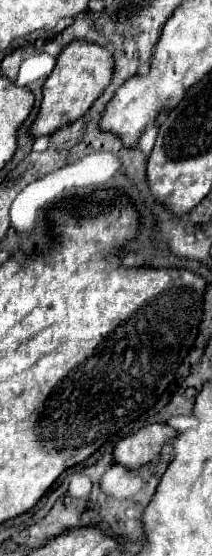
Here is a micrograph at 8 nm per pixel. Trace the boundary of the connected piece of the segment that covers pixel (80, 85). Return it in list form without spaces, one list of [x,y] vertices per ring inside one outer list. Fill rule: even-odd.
[[[72,41],[68,47],[64,47],[64,51],[58,55],[54,71],[50,73],[50,77],[42,87],[42,103],[30,127],[30,135],[34,139],[46,137],[56,133],[60,127],[80,119],[96,101],[96,97],[104,91],[104,87],[110,83],[112,69],[114,69],[112,55],[100,45],[86,41]]]

